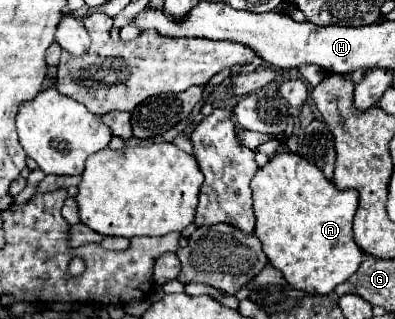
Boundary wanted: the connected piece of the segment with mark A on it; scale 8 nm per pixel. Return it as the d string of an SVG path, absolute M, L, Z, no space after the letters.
M282 151L276 153L264 167L260 167L252 179L254 193L254 213L256 213L256 235L262 241L268 261L282 271L286 281L310 295L328 295L336 285L350 279L364 257L364 251L356 245L352 223L358 211L358 193L354 189L336 189L324 173L308 163L304 157Z

